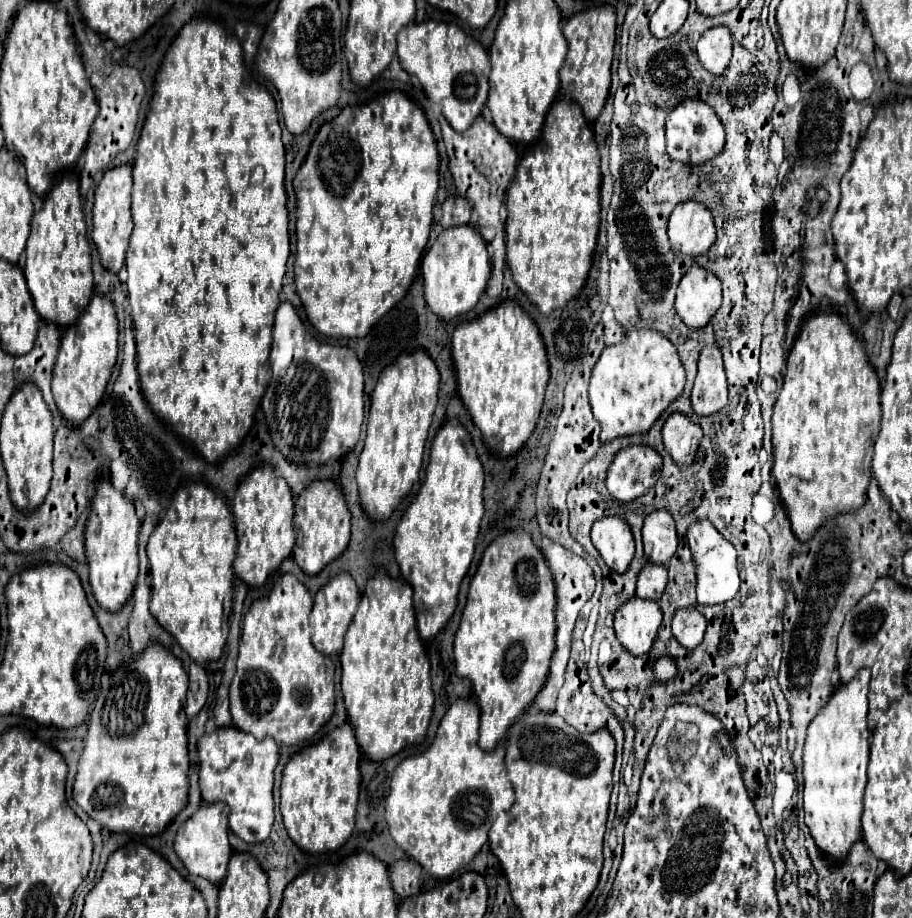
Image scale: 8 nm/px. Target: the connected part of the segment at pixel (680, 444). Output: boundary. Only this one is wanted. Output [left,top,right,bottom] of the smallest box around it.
[662,413,702,469]

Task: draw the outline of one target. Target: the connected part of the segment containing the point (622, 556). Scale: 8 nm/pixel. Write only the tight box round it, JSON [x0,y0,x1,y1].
[592,517,634,575]

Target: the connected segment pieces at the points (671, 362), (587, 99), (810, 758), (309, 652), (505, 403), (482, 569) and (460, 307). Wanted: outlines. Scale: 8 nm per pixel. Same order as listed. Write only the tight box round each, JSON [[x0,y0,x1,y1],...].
[[590,329,686,443],[560,5,616,121],[802,669,870,859],[230,575,334,745],[452,299,548,457],[454,529,556,751],[422,225,492,321]]

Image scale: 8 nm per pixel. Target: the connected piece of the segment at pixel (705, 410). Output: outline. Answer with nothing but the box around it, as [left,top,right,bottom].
[692,345,728,415]

